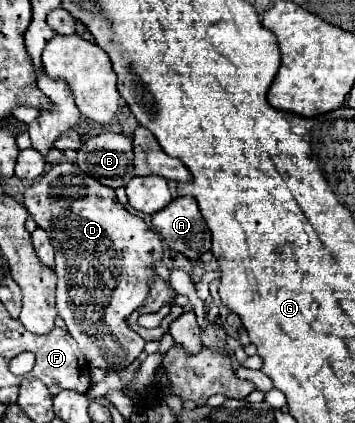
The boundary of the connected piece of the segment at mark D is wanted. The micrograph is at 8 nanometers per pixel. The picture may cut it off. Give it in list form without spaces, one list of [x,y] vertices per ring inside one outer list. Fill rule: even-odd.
[[[62,162],[56,164],[44,174],[40,180],[36,180],[32,186],[24,192],[24,206],[28,214],[34,218],[36,226],[46,230],[50,236],[50,242],[56,252],[56,310],[58,316],[66,322],[66,330],[70,336],[78,342],[80,352],[88,360],[92,368],[102,370],[122,370],[124,366],[130,366],[142,350],[144,340],[102,340],[104,334],[120,336],[122,328],[126,326],[126,316],[130,316],[148,296],[148,284],[150,278],[156,276],[150,270],[152,262],[162,260],[162,242],[154,230],[146,226],[146,222],[134,214],[130,214],[118,200],[114,190],[108,186],[96,182],[92,176],[84,174],[76,164]]]

